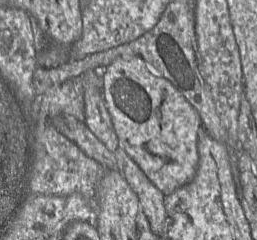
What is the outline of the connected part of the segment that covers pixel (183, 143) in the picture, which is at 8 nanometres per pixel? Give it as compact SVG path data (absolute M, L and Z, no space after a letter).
M138 56L115 59L101 74L103 97L127 155L165 196L191 182L199 162L198 136L203 130L194 107Z

